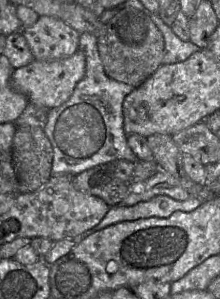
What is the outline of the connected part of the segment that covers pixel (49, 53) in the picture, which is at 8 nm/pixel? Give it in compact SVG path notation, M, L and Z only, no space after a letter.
M39 16L37 21L21 30L37 61L56 61L72 56L79 50L80 34L65 22L49 16Z

